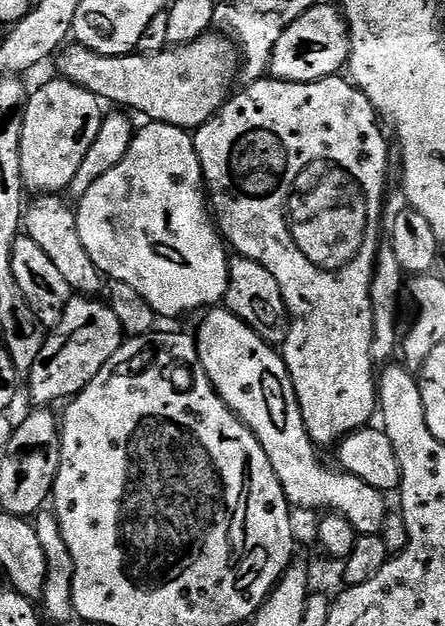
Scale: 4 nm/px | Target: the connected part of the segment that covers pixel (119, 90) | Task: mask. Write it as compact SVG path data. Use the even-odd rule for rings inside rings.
M207 32L183 46L175 46L161 50L158 54L125 54L122 58L116 56L100 56L93 54L88 48L77 44L67 45L58 51L57 77L64 78L68 82L75 82L77 86L83 86L88 92L92 92L103 103L115 102L115 107L129 108L135 115L143 114L143 119L152 122L163 122L169 126L179 126L182 130L193 132L199 126L213 118L231 97L230 85L240 74L240 51L233 39L222 32Z

